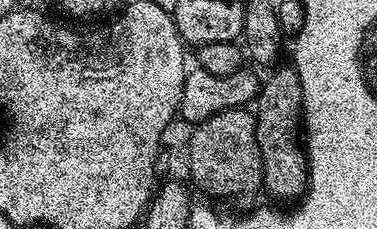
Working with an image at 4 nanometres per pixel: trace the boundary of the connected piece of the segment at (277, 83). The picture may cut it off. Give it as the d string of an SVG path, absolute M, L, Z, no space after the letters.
M279 64L267 72L271 73L264 77L258 90L256 98L256 106L258 105L258 109L256 108L256 143L260 143L262 183L265 192L270 192L274 197L294 197L293 199L298 199L306 191L308 176L302 123L302 84L300 83L300 75L294 70L293 64L281 65Z

